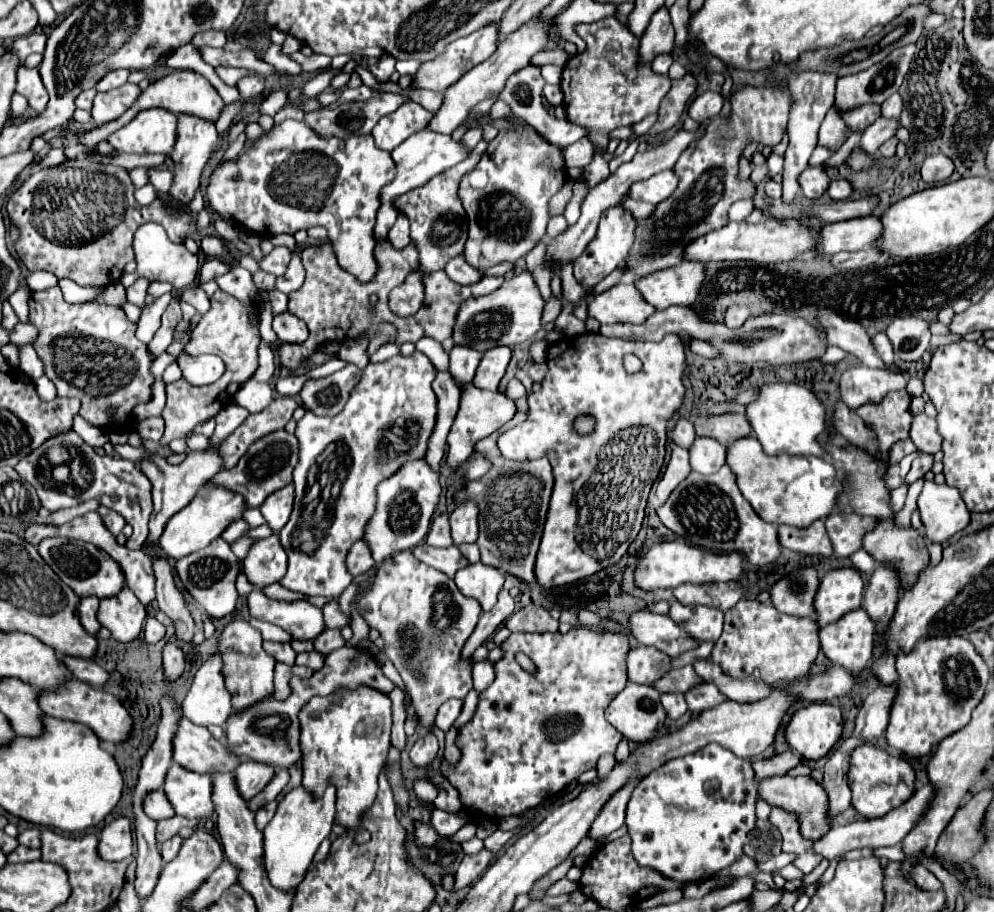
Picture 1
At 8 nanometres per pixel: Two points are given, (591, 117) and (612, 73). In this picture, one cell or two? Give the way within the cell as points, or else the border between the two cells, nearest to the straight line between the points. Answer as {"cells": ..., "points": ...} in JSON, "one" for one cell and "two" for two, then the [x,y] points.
{"cells":"one","points":[[592,100]]}

